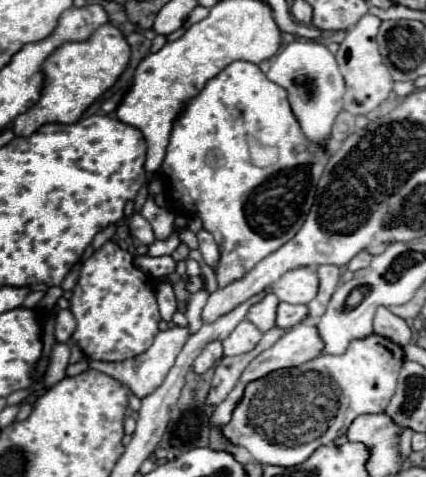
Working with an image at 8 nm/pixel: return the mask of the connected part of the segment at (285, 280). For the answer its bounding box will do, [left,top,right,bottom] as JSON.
[271,266,319,304]

